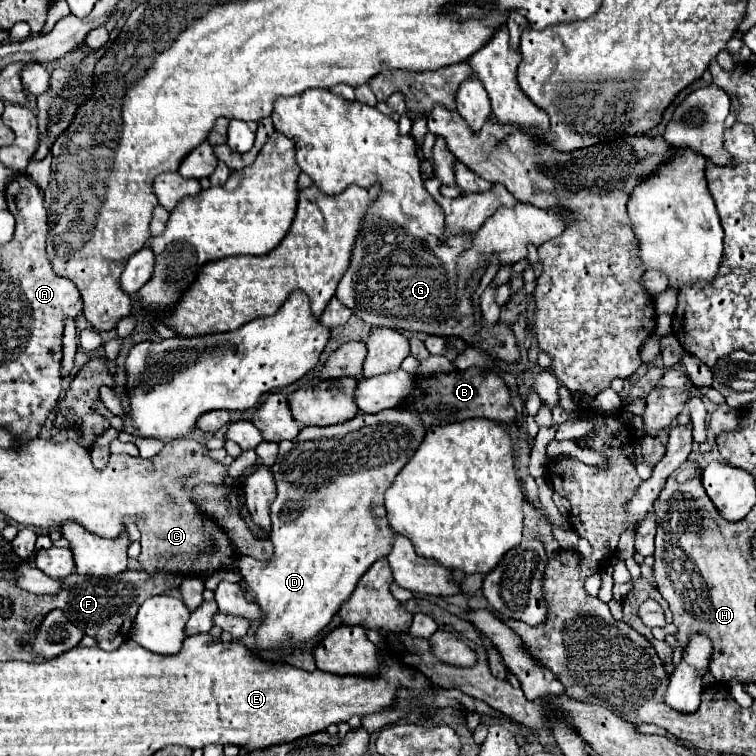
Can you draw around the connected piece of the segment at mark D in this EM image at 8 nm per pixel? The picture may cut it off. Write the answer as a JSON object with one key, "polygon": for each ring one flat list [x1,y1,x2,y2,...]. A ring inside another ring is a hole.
{"polygon":[[392,408,392,410,384,410,384,412,378,412,378,414,356,414,352,420,348,422,342,422,342,424,332,424,332,426,304,426,298,436,294,440,282,440,280,442,280,450,278,450,278,458,272,466,272,476,274,476,274,484,276,484,276,500,270,508,270,516,272,516,272,532,270,532,270,540,274,544,274,556,268,564,264,562,256,562,254,558,250,556,240,556,238,558,238,570,242,572,244,576,244,582,248,582,250,590,256,594,258,598,258,604,260,608,264,610,264,624,258,628,258,634,256,634,256,644,258,648,268,648,268,650,280,650,282,642,284,640,290,640,290,642,304,642,304,640,310,640,314,638,330,620,332,616,338,612,340,604,346,602,350,598,350,594,354,592,360,576,378,560,378,558,384,558,390,554,392,550,392,544,394,544,394,530,392,526,388,524,388,518,386,518,386,510,384,510,384,492,390,488,390,484,394,482,396,474,404,468,404,464,414,456,416,448,420,446,422,438,426,434,426,428,418,422,418,414,410,414,410,410,398,410,398,408]]}

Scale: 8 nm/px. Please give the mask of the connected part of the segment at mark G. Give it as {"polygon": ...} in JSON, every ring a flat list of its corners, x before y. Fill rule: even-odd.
{"polygon":[[328,90,278,98,272,120,278,132,294,138,298,166,324,194,342,194,350,184,380,184,380,212,376,218,366,218,366,228,358,232,350,266,336,290,344,306,372,328,390,326,402,332,456,336,470,346,478,342,492,358,518,364,520,350,510,326,484,326,484,320,480,320,476,328,472,294,486,266,474,272,464,292,456,286,456,262,462,250,472,246,474,234,444,234,444,212,422,184,420,158,412,136,400,136,398,124,376,108,346,102],[364,236,370,236,370,244,362,242]]}

